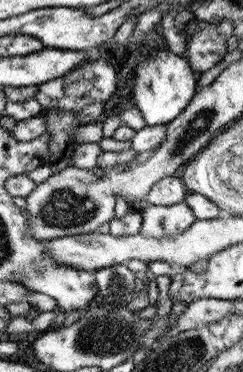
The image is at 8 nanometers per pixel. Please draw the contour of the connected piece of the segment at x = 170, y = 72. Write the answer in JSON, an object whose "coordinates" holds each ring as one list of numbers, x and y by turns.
{"coordinates":[[168,49,147,54,133,70,134,108,144,118,147,126,166,125,187,106,195,92,195,78,186,60,175,56]]}

